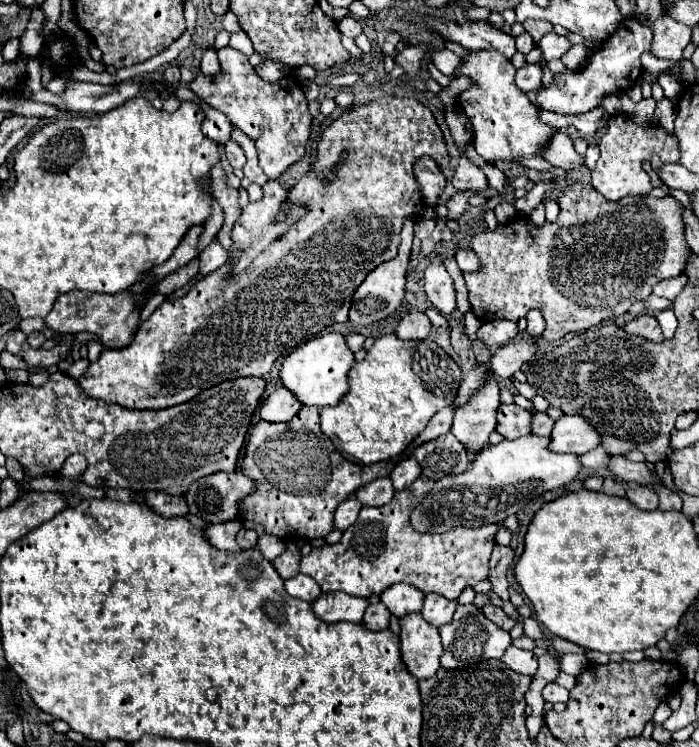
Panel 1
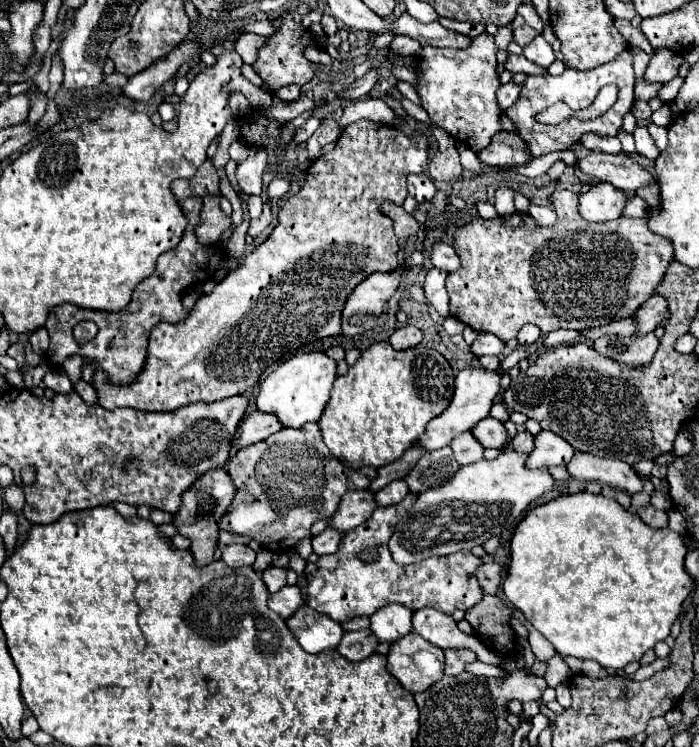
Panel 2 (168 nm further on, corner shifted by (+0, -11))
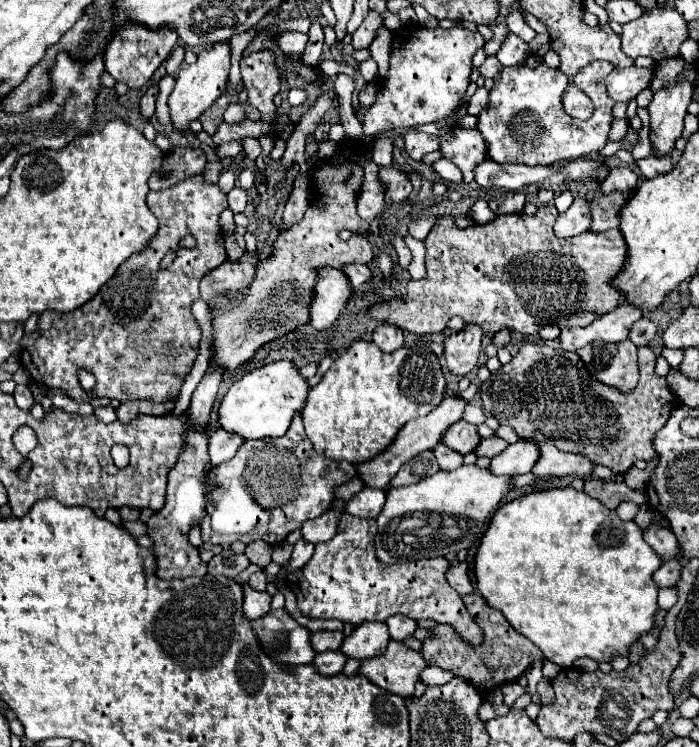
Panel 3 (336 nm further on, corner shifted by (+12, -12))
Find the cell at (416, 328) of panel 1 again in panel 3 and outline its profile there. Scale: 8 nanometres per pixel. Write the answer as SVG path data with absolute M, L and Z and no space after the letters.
M382 324L376 328L374 336L372 336L372 342L376 346L380 346L380 350L384 352L392 352L392 350L398 350L402 348L402 340L404 340L404 334L400 328L392 326L392 324Z

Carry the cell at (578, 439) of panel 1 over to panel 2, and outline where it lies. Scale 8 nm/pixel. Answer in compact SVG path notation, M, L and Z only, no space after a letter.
M540 431L534 437L534 449L530 451L526 459L528 469L538 469L538 467L554 467L554 465L564 465L568 459L572 459L574 449L554 435L552 431Z

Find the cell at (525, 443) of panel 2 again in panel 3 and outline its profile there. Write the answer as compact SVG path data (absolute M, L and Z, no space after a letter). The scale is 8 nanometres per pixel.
M498 436L482 438L480 446L476 448L476 454L478 454L478 456L490 456L490 458L494 458L494 456L498 456L506 446L508 446L508 442L502 440L502 438L498 438Z

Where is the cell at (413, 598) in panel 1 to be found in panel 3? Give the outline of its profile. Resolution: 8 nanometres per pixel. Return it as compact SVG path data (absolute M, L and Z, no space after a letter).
M366 622L356 626L356 630L350 636L346 636L340 650L348 658L364 660L364 658L380 656L388 646L388 642L390 642L390 636L388 636L386 622Z

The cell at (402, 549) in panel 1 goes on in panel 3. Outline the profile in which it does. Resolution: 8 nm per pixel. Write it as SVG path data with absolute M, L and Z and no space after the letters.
M344 514L340 520L340 532L328 540L316 544L316 552L310 562L288 574L288 586L298 598L298 606L308 618L338 618L342 622L362 624L364 620L386 620L394 614L404 614L410 618L432 618L440 624L452 624L456 632L470 644L482 642L482 630L474 624L472 616L464 608L460 594L446 580L450 562L446 558L422 558L414 566L386 566L374 556L374 536L378 532L376 520L360 520L358 516Z

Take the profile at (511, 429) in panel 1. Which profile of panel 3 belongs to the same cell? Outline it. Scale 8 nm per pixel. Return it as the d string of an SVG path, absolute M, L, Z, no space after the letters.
M466 420L452 424L448 428L448 432L442 436L442 442L460 454L474 452L476 444L480 444L480 440L482 438L478 434L478 428L474 424L468 424Z

